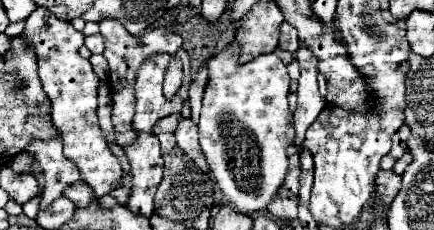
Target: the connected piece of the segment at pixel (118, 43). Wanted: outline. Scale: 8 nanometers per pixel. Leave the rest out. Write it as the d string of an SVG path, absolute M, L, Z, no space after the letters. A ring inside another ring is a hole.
M112 18L100 20L100 34L104 36L104 56L108 60L110 66L110 88L112 88L112 124L114 124L114 132L116 132L116 140L122 148L130 146L136 142L138 132L132 128L132 118L134 118L134 104L136 104L136 96L134 96L134 82L136 82L136 74L140 70L140 66L152 58L154 54L174 54L180 46L182 46L182 38L174 32L168 32L164 28L156 28L146 32L144 36L132 36L128 32L124 32L124 26Z

